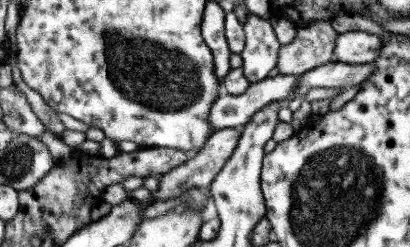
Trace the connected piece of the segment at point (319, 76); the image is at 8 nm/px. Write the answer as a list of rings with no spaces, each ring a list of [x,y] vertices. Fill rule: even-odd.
[[[338,61],[321,64],[298,77],[296,87],[290,91],[288,97],[284,97],[275,102],[282,102],[286,106],[294,98],[302,98],[310,88],[338,88],[349,87],[354,84],[360,84],[366,80],[366,76],[370,76],[374,70],[372,63],[364,63],[361,65],[344,64]]]

